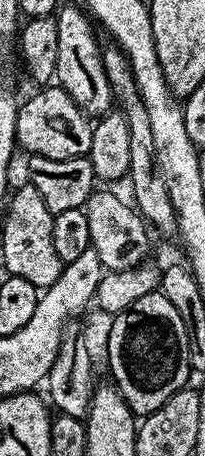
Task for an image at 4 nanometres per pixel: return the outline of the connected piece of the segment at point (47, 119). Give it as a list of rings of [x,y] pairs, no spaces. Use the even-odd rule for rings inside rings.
[[[57,84],[43,85],[18,107],[16,116],[16,142],[27,150],[27,155],[48,160],[72,160],[87,157],[92,148],[91,119],[76,105],[72,96]]]

